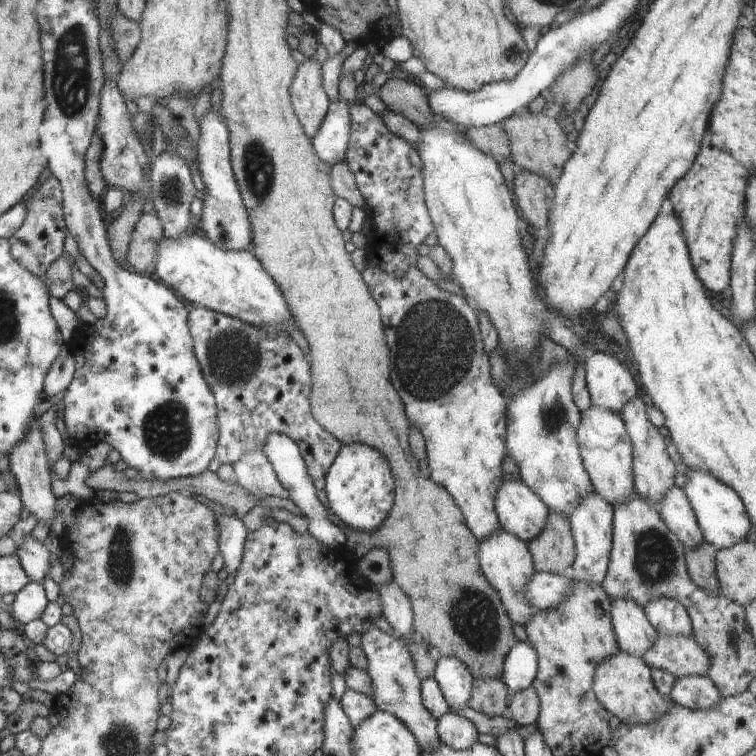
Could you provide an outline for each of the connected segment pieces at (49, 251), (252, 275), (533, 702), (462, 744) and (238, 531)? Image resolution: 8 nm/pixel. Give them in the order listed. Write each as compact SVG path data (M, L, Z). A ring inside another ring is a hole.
M48 174L46 180L38 186L38 190L32 194L25 206L26 217L23 224L12 234L9 244L12 246L12 254L18 262L34 276L45 279L48 268L63 255L67 227L63 218L63 193L60 182L53 174Z
M199 230L195 232L188 231L185 236L176 237L175 239L164 236L159 241L155 253L154 269L154 274L166 287L170 288L181 299L195 304L196 307L223 313L256 327L268 328L270 324L277 324L278 332L288 333L288 325L295 326L280 289L273 283L272 278L266 273L262 264L257 261L250 250L225 250L220 245L213 243Z
M532 686L513 692L508 702L508 716L520 727L532 726L539 718L539 705L539 697Z
M450 711L437 719L437 734L443 744L457 750L470 749L479 735L470 720Z
M224 508L218 516L217 526L219 527L219 552L222 552L224 557L224 567L228 574L237 572L249 531L235 514L225 513Z

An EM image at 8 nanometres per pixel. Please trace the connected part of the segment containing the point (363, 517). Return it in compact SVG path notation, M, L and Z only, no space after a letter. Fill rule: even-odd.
M342 445L320 485L328 496L328 510L354 531L370 533L378 529L395 500L395 484L387 461L378 450L367 445Z

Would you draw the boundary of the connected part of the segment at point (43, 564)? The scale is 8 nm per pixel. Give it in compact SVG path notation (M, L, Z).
M30 534L17 543L17 550L15 554L29 581L42 583L51 567L49 551Z

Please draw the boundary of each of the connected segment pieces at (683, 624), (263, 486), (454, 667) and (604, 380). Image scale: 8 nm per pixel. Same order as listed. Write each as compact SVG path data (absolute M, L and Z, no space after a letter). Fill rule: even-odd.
M656 597L643 608L650 625L658 634L691 637L693 629L686 608L671 597Z
M253 451L234 465L233 482L251 496L264 500L269 496L288 499L289 493L280 485L273 465L262 451Z
M444 655L437 661L433 676L451 710L456 712L469 704L474 678L464 662L453 655Z
M588 352L585 361L586 386L590 392L592 405L611 409L614 413L620 414L623 407L638 395L637 385L632 374L620 360L617 360L614 356L604 354L604 352Z

